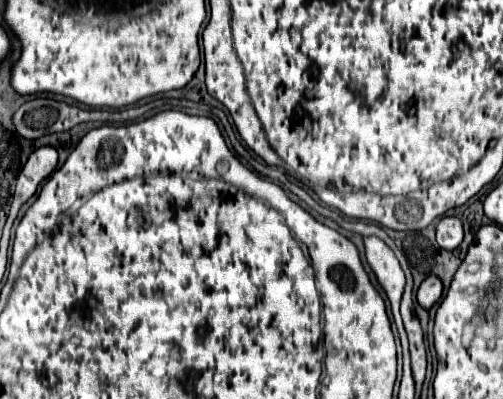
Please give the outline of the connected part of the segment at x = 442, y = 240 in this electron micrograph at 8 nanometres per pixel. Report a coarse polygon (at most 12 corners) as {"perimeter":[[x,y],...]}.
{"perimeter":[[444,216],[436,226],[436,242],[456,250],[464,238],[458,216]]}

